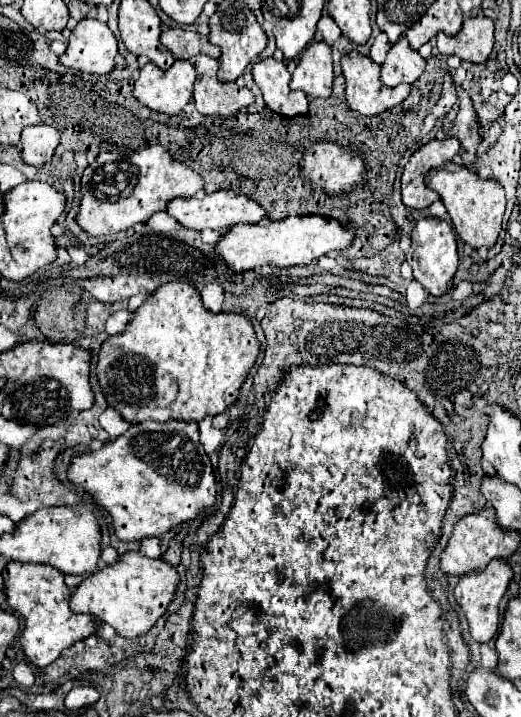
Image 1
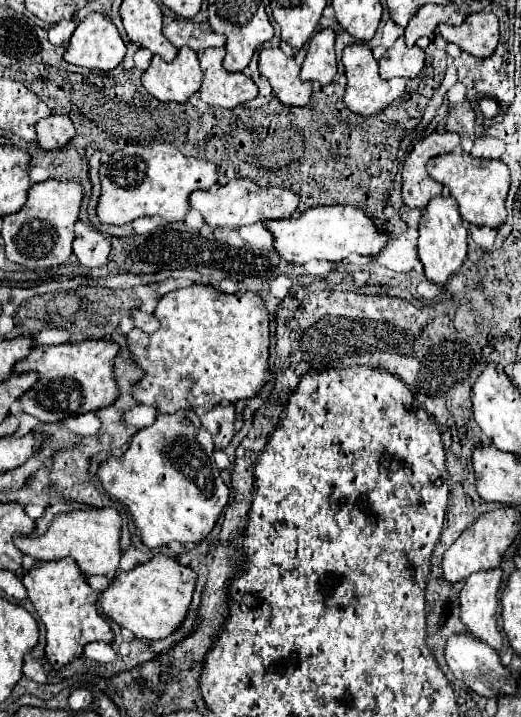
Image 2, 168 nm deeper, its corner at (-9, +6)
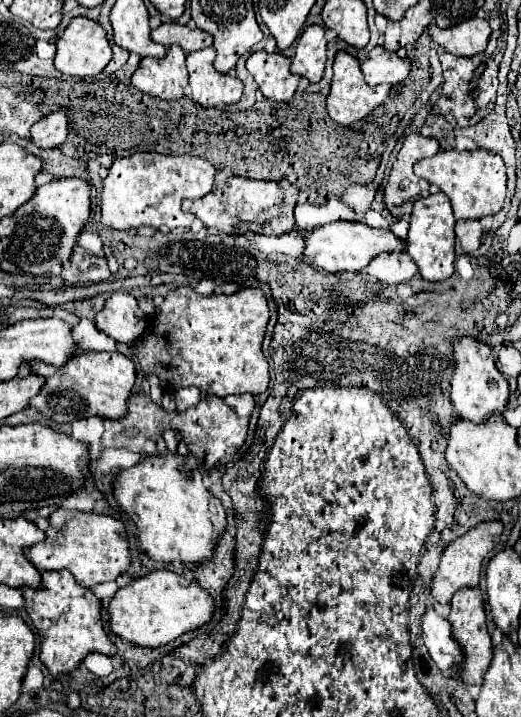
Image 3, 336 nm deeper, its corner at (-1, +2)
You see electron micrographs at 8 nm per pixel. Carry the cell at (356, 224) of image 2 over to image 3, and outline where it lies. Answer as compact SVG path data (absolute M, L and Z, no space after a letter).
M335 221L321 227L315 227L313 231L305 231L305 249L301 253L301 259L309 263L315 269L323 269L329 273L337 271L361 271L371 263L375 255L381 251L399 251L405 249L405 243L395 237L391 231L385 229L373 229L359 221Z

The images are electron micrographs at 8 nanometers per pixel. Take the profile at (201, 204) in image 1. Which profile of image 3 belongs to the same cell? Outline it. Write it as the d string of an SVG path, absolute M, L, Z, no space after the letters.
M229 177L219 189L213 189L201 199L185 199L183 211L193 213L209 229L229 235L243 235L247 231L261 235L281 235L295 229L293 207L297 201L297 187L289 181L253 181L245 177Z

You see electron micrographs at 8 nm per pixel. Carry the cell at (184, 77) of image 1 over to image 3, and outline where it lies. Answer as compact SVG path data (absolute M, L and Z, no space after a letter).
M173 45L163 59L141 59L141 65L133 73L131 81L145 95L157 99L181 99L189 85L185 51L179 45Z

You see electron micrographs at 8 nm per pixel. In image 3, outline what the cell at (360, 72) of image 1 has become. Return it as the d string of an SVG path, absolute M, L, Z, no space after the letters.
M339 51L335 55L335 63L333 63L333 83L331 83L331 91L327 95L327 111L329 111L329 117L339 123L339 125L351 125L363 117L367 117L375 107L379 107L387 97L389 97L389 91L391 91L391 85L377 85L377 87L369 87L363 79L363 73L361 73L361 67L359 67L359 61L349 55L347 51Z

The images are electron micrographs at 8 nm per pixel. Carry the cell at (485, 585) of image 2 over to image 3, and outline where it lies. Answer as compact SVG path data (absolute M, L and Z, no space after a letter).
M469 587L469 589L459 589L453 599L451 599L451 615L449 623L453 625L453 637L461 643L465 651L465 669L463 669L463 681L465 683L483 683L485 669L491 665L491 655L493 655L493 641L487 633L487 623L485 623L485 605L483 605L483 593L479 587Z

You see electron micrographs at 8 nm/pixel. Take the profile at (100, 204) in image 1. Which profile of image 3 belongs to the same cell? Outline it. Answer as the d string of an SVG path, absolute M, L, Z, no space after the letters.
M141 151L129 157L117 157L109 169L109 175L103 179L103 193L101 193L101 223L105 227L111 229L129 229L129 227L189 227L195 219L195 215L191 213L183 213L181 211L181 201L185 197L189 199L197 199L203 197L211 191L213 187L213 177L215 177L215 167L201 157L191 157L191 155L165 155L165 153L157 153L157 151Z

